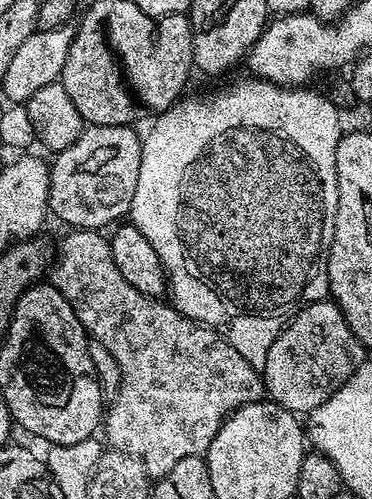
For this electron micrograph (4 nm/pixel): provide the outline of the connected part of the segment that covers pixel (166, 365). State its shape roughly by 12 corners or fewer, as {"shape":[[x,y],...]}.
{"shape":[[102,231],[53,283],[121,368],[108,445],[148,477],[264,399],[216,329],[133,290]]}

